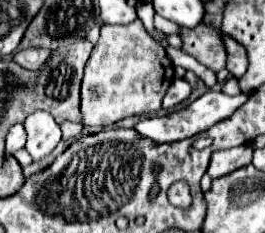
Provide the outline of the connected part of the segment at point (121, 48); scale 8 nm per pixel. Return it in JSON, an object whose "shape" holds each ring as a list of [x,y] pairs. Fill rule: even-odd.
{"shape":[[[135,19],[129,25],[109,25],[103,23],[97,45],[91,51],[91,57],[85,65],[85,77],[81,85],[81,111],[85,113],[85,125],[107,127],[131,115],[153,115],[161,109],[161,99],[169,85],[173,83],[173,65],[165,49],[149,37],[141,19]]]}

